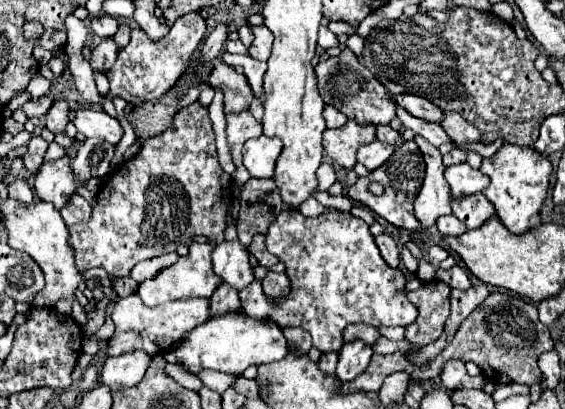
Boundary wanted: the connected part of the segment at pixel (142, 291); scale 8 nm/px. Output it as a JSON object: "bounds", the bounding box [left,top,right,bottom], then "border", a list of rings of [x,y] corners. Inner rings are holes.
{"bounds":[137,244,223,306],"border":[[[191,244],[189,246],[189,254],[179,258],[173,266],[165,268],[163,272],[157,274],[157,278],[153,280],[145,280],[139,284],[137,294],[143,298],[145,304],[149,306],[157,306],[163,302],[173,302],[173,300],[183,300],[183,298],[209,298],[215,288],[223,282],[211,266],[211,246],[209,244]]]}

